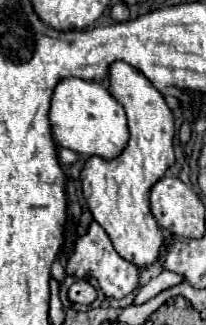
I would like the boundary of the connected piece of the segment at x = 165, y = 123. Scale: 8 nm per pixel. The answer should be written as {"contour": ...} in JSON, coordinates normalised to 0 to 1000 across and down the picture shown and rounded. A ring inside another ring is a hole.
{"contour":[[[558,188],[529,200],[529,286],[597,317],[636,422],[558,489],[500,489],[471,477],[432,483],[393,520],[393,569],[451,674],[549,735],[558,772],[694,828],[772,791],[791,754],[782,705],[723,643],[723,588],[801,538],[811,514],[850,502],[850,372],[801,298],[626,194]]]}

